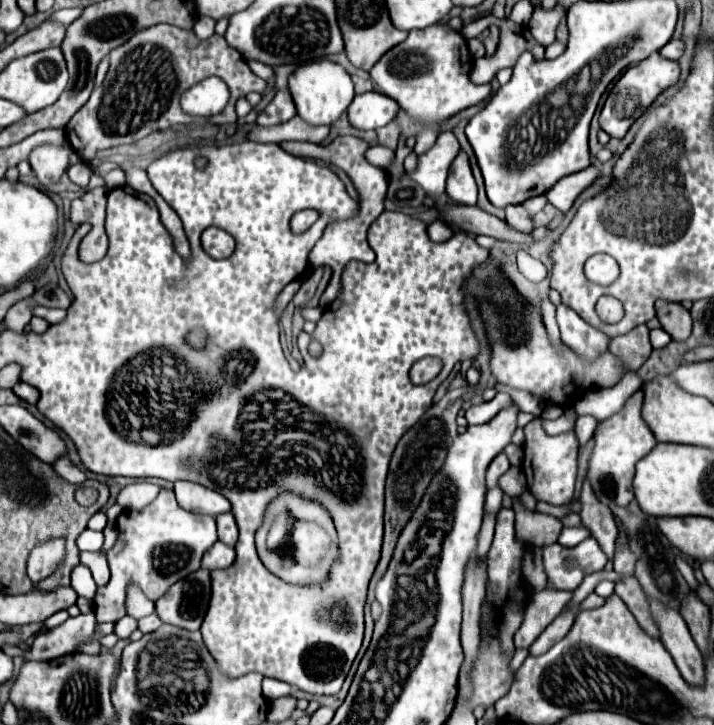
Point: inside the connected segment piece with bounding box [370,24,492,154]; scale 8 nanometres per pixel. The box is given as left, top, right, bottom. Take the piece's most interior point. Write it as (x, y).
(428, 74)

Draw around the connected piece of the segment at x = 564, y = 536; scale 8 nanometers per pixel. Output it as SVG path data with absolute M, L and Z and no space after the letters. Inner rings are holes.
M576 526L576 528L562 528L562 532L560 532L560 536L558 536L558 542L562 544L562 546L576 546L576 544L580 544L582 540L586 540L586 538L590 538L592 534L590 534L590 530L586 528L586 526Z

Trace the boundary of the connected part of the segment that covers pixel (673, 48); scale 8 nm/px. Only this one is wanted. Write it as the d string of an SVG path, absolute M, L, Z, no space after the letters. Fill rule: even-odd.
M670 40L670 42L660 50L660 54L662 54L664 58L668 58L668 60L678 60L678 58L682 56L682 52L684 52L682 40Z

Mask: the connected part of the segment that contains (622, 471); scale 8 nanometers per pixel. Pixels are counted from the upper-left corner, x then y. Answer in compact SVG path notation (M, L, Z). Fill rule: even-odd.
M634 392L634 396L630 396L630 400L624 404L622 412L610 420L600 422L594 432L594 448L588 460L588 480L596 498L604 506L626 506L634 500L634 464L656 446L656 438L642 418L642 400L644 392Z

